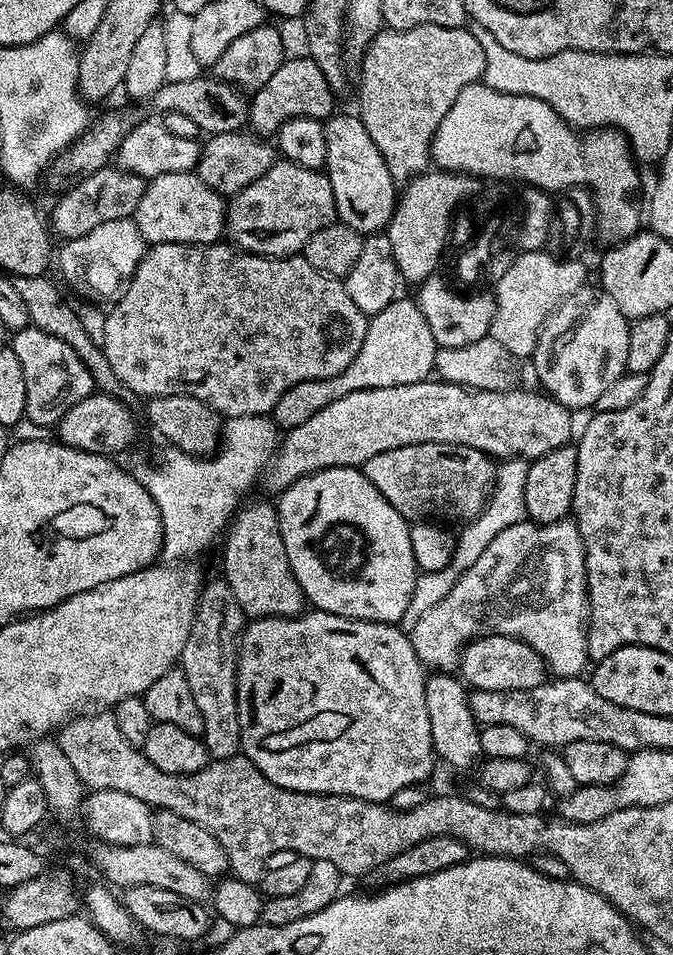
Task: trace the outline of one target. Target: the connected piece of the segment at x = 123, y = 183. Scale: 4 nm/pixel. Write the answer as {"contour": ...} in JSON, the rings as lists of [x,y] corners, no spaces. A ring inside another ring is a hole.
{"contour":[[[105,166],[94,174],[80,177],[65,191],[68,193],[53,208],[52,220],[50,216],[51,231],[59,239],[61,236],[61,241],[67,242],[74,238],[82,238],[82,234],[90,234],[90,230],[106,222],[118,222],[135,217],[138,202],[142,202],[145,183],[145,177],[127,172],[119,166]]]}

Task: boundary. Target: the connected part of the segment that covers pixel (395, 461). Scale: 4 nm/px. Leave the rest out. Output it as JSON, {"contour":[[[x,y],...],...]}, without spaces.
{"contour":[[[461,444],[402,446],[398,450],[386,450],[378,454],[362,466],[365,478],[382,494],[382,498],[386,498],[386,502],[390,502],[390,506],[394,506],[394,510],[398,510],[398,514],[402,514],[409,522],[424,522],[429,518],[464,520],[460,522],[475,520],[492,497],[492,489],[496,486],[496,469],[493,457],[487,456],[482,450],[474,450]]]}

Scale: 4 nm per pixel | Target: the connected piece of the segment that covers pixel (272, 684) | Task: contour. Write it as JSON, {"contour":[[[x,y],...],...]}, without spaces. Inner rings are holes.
{"contour":[[[308,610],[298,616],[262,616],[249,619],[247,623],[245,623],[244,631],[240,634],[238,651],[236,654],[236,697],[238,698],[240,752],[247,760],[254,762],[254,766],[258,766],[258,770],[262,770],[262,774],[266,774],[266,778],[270,782],[274,782],[274,786],[282,786],[291,792],[309,792],[310,794],[322,794],[323,796],[349,796],[350,798],[358,798],[359,800],[374,800],[377,802],[391,801],[393,794],[398,790],[402,790],[403,787],[423,785],[426,781],[424,779],[426,779],[432,772],[434,753],[432,750],[432,735],[430,734],[430,714],[426,710],[426,690],[424,689],[425,679],[426,668],[425,665],[420,663],[418,654],[414,650],[411,635],[396,624],[379,624],[373,620],[351,620],[345,616],[330,614],[329,612],[321,612],[319,610]]]}

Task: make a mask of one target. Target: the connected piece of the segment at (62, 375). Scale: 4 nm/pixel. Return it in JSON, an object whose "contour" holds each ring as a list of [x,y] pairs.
{"contour":[[[29,326],[15,333],[11,339],[10,346],[18,357],[22,374],[26,378],[24,415],[27,423],[55,426],[64,417],[66,410],[70,410],[70,406],[75,406],[77,402],[82,402],[82,398],[92,395],[94,385],[90,370],[86,370],[82,358],[78,358],[78,354],[74,354],[74,350],[66,346],[62,338],[54,338],[54,334],[46,334]]]}

